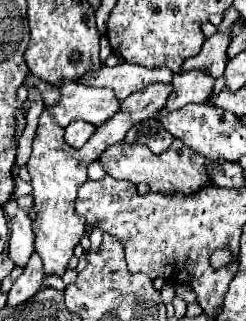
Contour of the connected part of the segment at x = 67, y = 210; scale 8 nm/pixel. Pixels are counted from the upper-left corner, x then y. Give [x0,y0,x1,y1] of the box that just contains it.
[29,84,173,276]

